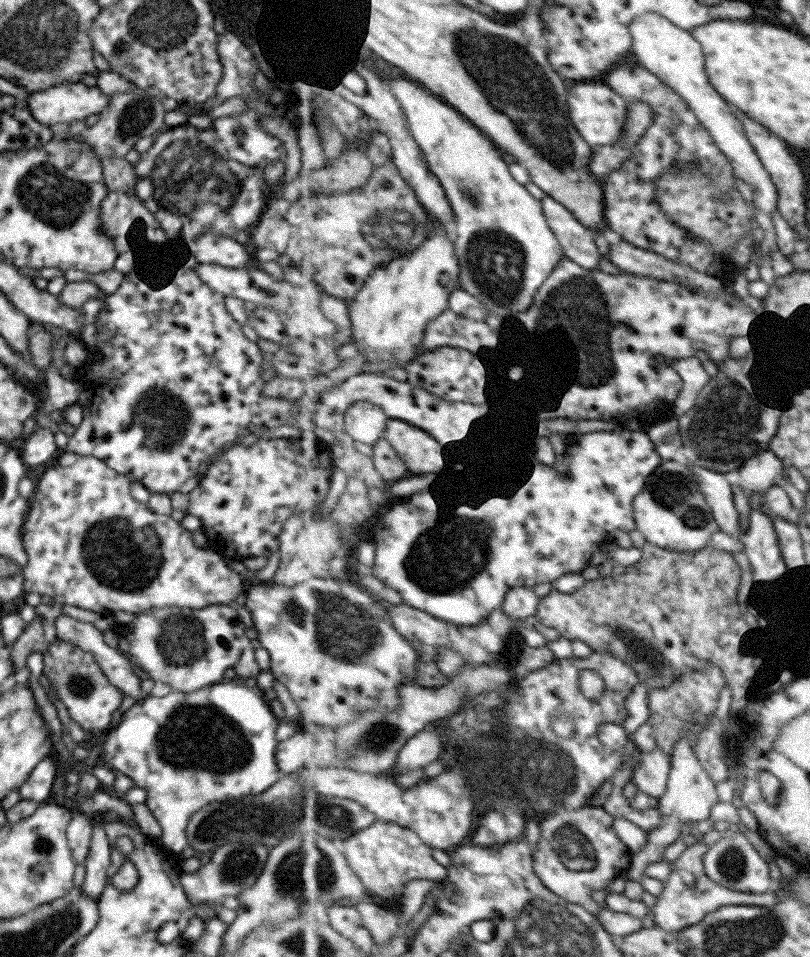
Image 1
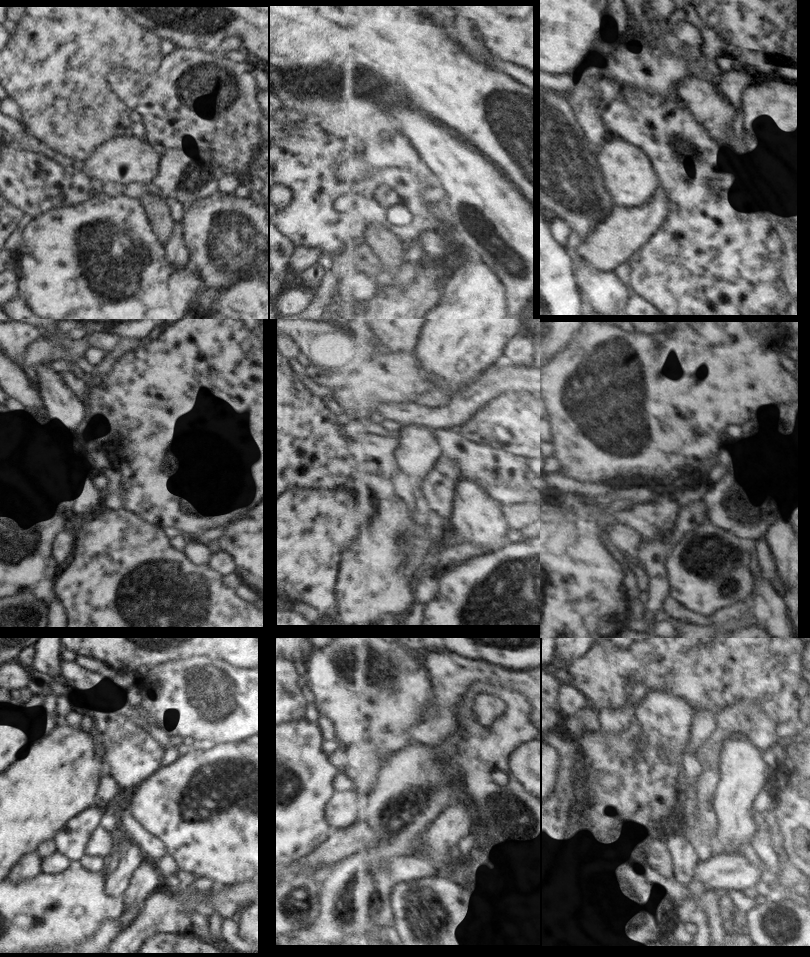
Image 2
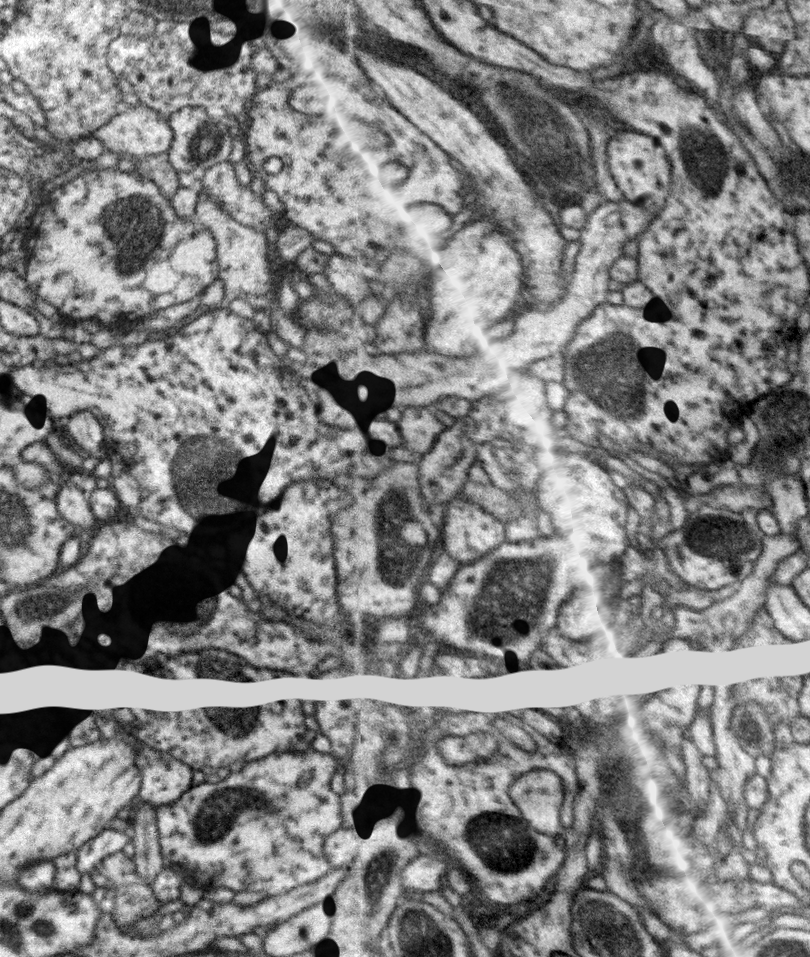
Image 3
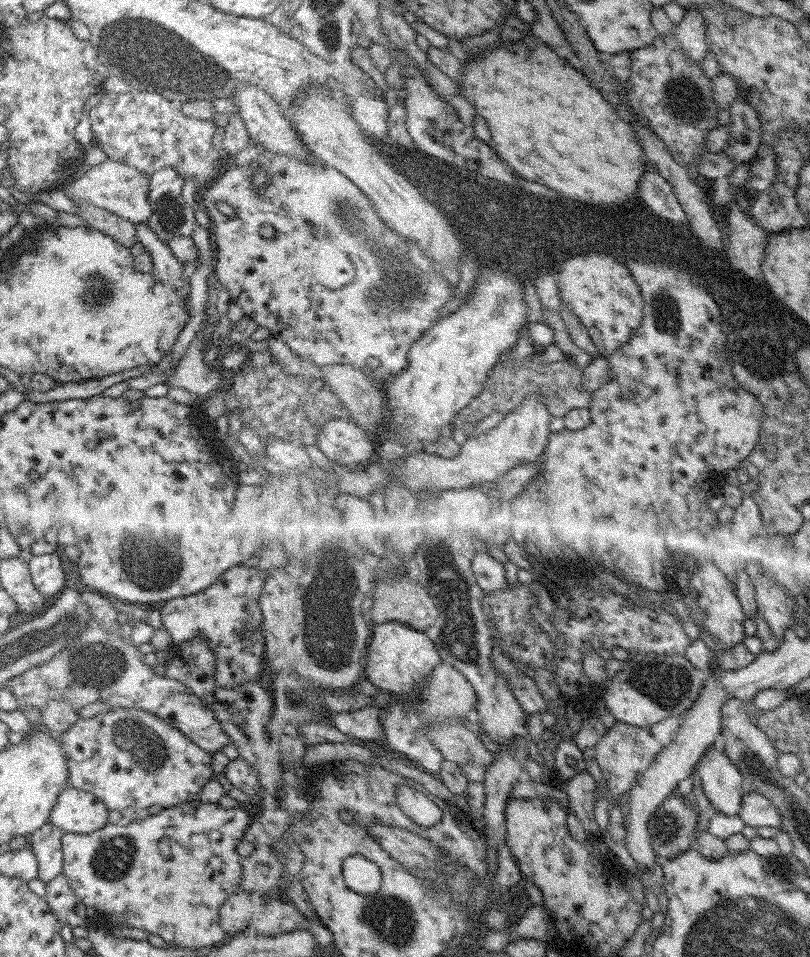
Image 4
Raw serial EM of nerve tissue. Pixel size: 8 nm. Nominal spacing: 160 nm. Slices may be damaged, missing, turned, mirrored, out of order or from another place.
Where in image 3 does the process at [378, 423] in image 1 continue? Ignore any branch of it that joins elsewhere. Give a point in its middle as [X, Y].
[421, 430]

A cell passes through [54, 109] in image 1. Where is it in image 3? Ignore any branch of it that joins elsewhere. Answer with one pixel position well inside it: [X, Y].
[139, 131]

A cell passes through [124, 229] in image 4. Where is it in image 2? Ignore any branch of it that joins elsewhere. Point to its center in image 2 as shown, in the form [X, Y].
[161, 223]

